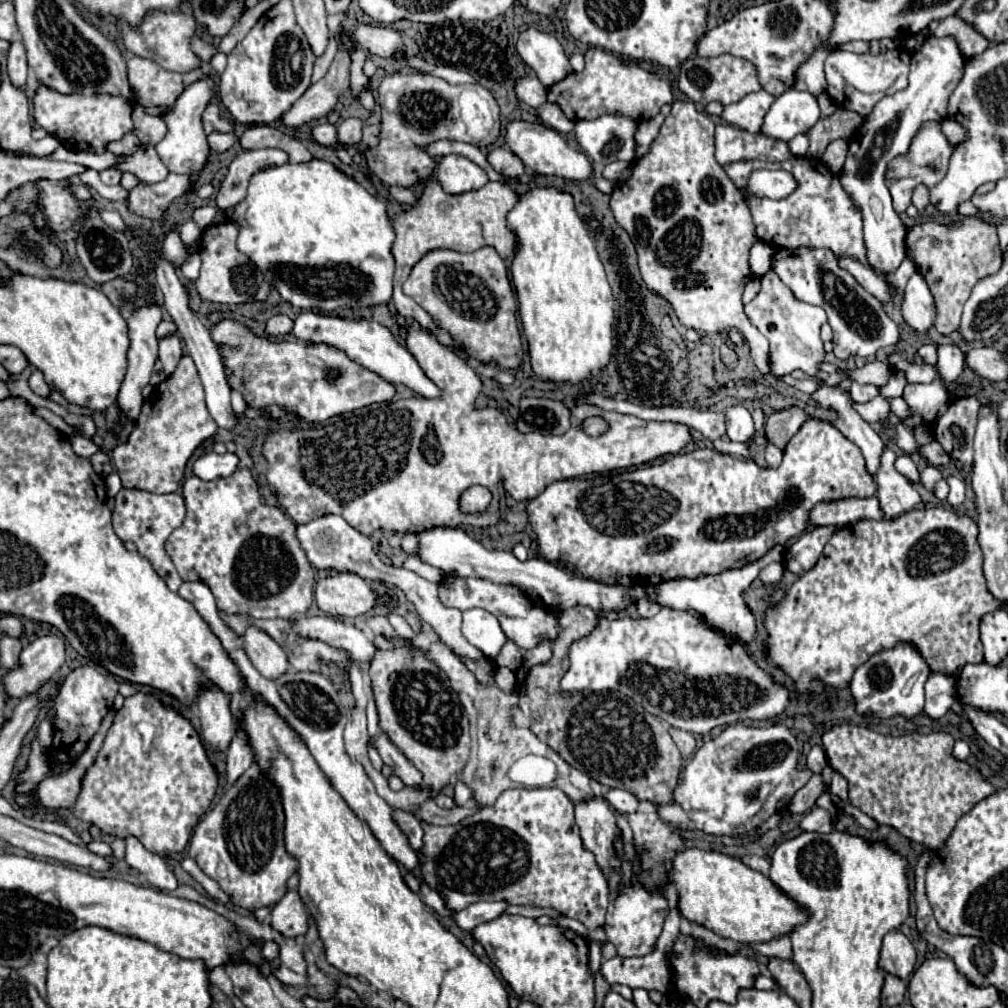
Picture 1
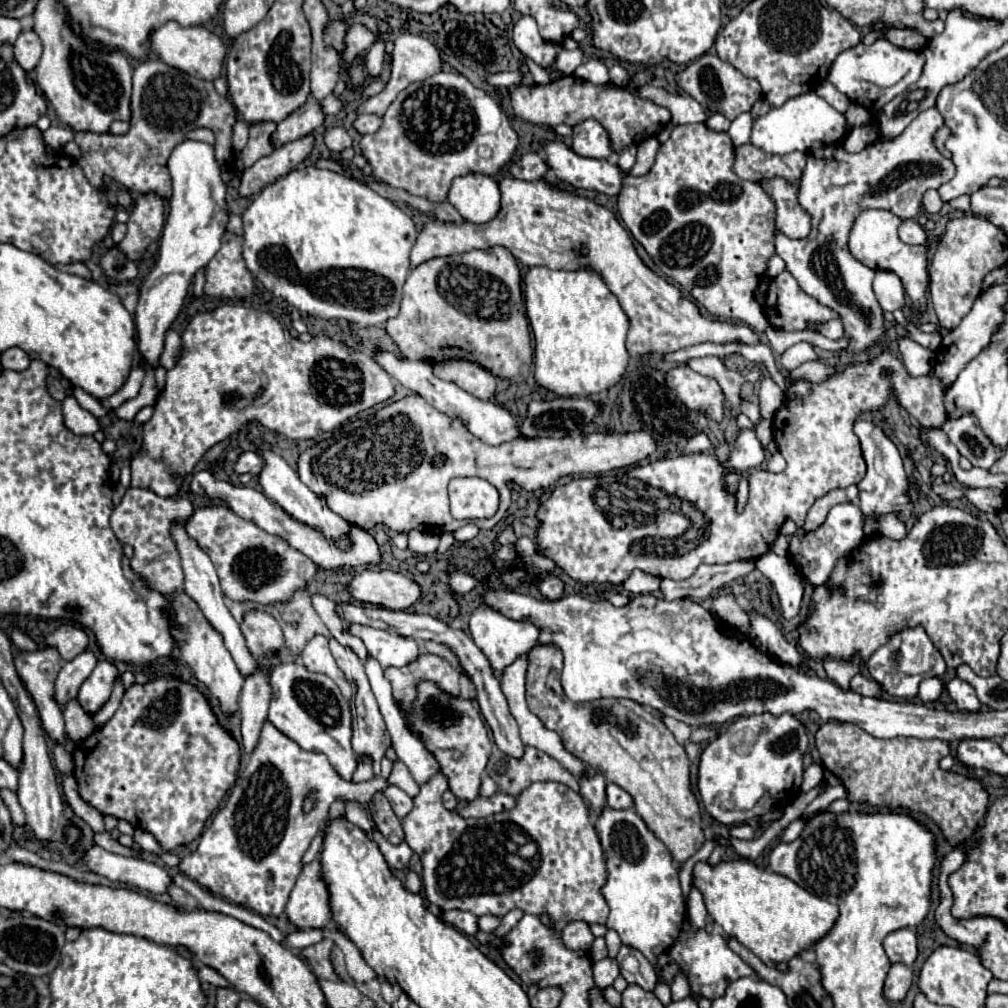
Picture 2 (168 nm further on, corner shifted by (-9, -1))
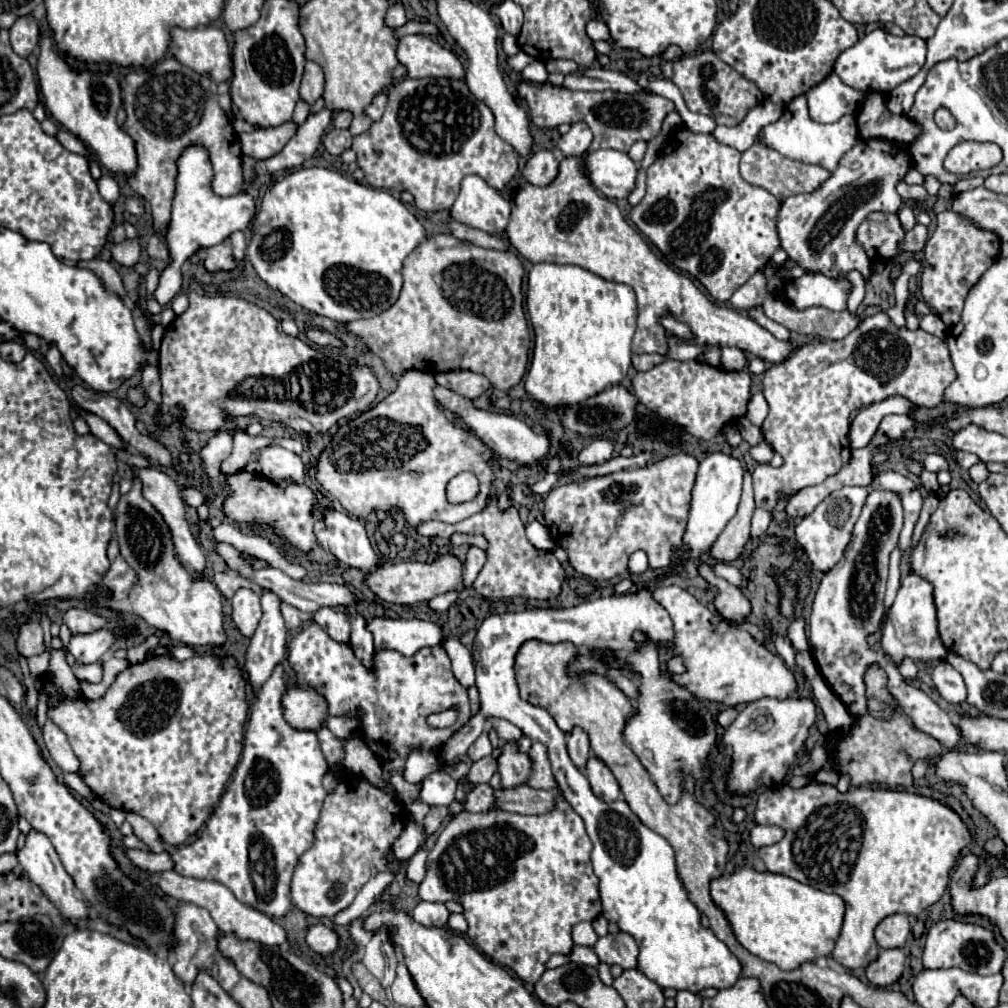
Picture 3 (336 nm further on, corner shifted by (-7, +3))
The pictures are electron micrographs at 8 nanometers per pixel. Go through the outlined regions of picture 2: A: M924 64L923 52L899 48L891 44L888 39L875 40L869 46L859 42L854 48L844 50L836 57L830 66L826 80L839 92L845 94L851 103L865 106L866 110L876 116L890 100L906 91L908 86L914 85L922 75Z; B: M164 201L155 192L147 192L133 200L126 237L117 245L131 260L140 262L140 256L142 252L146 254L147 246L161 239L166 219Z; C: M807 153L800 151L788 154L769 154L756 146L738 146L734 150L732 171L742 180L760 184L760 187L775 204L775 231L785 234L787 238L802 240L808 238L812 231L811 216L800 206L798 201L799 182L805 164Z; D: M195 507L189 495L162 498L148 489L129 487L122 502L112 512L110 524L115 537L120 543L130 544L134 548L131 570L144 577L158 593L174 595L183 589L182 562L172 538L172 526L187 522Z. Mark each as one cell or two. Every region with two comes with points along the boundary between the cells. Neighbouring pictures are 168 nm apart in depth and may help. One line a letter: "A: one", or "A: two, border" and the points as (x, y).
A: one
B: one
C: two, border (759, 182), (764, 177), (782, 176), (798, 185)
D: one

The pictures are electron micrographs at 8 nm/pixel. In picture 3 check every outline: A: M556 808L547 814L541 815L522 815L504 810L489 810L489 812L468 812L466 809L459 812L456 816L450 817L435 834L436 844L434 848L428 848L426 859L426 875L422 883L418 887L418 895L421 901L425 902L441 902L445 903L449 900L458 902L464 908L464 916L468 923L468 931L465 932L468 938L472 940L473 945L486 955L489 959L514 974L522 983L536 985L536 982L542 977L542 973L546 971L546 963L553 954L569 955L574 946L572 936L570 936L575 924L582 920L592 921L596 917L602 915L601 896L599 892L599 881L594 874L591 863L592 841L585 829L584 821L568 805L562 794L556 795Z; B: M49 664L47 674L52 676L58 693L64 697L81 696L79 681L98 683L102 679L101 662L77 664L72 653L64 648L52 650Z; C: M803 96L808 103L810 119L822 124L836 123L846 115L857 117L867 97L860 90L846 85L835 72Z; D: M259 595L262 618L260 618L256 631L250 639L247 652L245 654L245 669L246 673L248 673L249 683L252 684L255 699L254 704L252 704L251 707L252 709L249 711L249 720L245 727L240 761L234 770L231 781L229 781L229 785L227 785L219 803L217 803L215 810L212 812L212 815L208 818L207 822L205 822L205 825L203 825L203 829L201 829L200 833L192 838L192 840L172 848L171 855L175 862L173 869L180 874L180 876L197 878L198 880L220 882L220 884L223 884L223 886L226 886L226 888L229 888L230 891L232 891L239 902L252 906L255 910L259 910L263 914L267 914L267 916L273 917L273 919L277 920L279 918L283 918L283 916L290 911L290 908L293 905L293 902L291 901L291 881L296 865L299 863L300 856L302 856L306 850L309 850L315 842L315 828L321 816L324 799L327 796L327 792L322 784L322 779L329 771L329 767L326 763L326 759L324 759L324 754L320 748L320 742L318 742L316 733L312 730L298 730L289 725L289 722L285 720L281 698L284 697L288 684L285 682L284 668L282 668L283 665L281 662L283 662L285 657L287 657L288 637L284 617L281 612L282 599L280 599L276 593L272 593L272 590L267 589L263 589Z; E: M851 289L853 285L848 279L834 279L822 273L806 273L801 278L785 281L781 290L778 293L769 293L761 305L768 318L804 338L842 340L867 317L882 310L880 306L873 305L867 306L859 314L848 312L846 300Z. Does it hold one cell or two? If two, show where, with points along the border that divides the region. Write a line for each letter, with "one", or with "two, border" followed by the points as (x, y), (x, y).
A: one
B: two, border (66, 650), (65, 660), (78, 681)
C: one
D: two, border (280, 663), (274, 667), (256, 693)
E: two, border (777, 293), (788, 305), (796, 309), (820, 306), (832, 310), (846, 310)

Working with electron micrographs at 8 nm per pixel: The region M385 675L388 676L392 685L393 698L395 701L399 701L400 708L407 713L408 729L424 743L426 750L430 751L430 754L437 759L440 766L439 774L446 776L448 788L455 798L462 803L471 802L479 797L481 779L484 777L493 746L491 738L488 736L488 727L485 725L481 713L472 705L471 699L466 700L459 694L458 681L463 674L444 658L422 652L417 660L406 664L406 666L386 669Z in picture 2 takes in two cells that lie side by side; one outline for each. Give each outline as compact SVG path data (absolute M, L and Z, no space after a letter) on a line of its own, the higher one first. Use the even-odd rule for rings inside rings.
M425 652L406 666L386 669L385 675L392 685L393 698L399 701L400 708L406 713L417 697L418 681L435 682L439 689L458 696L460 695L458 681L463 676L444 658Z
M418 681L417 697L413 700L407 712L408 729L416 735L418 739L424 743L426 750L434 755L440 766L439 774L446 776L448 779L448 788L452 791L456 799L462 802L471 802L479 797L480 783L484 777L486 766L491 755L492 744L491 738L488 736L487 725L479 710L472 705L471 699L464 699L461 695L454 696L439 689L438 685L432 681Z

